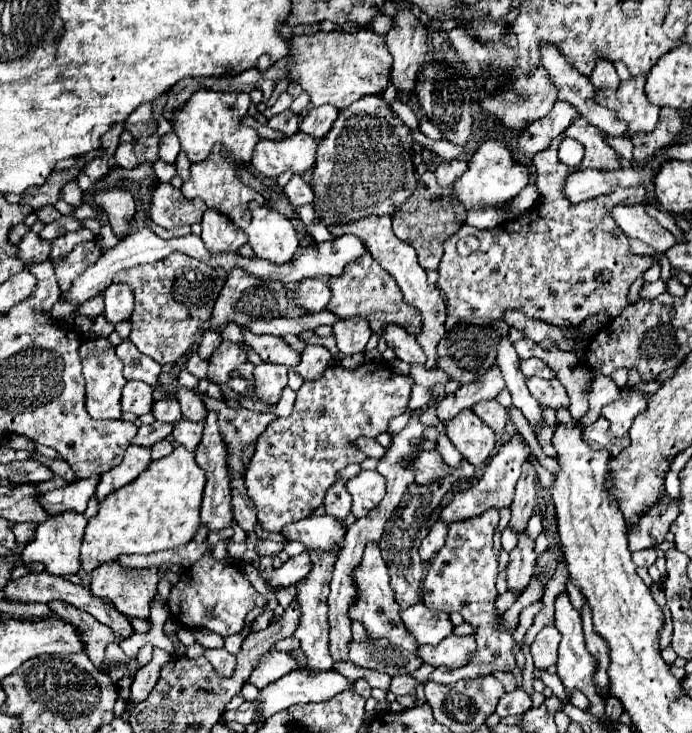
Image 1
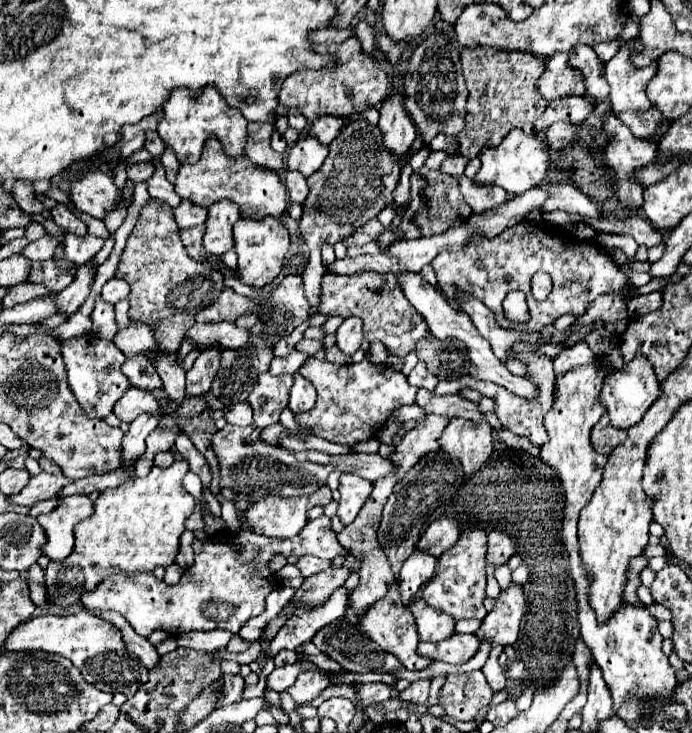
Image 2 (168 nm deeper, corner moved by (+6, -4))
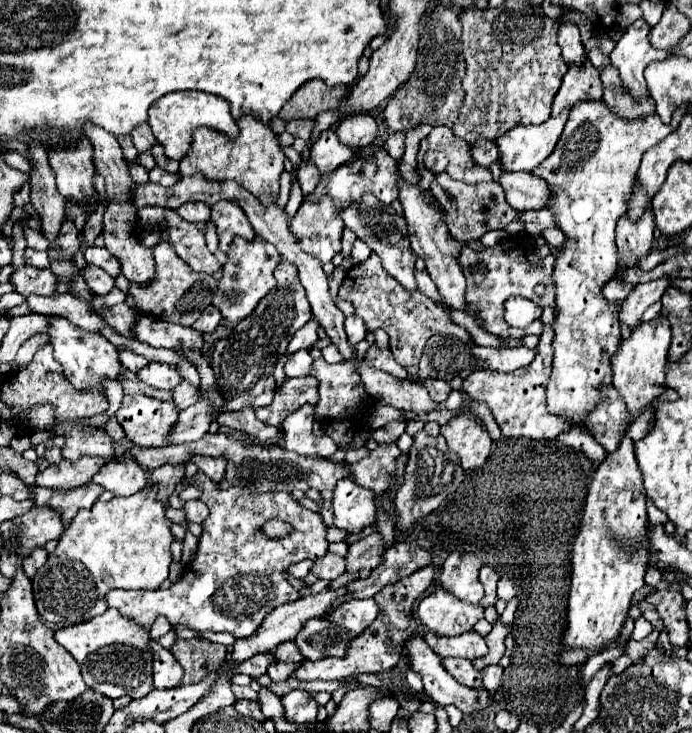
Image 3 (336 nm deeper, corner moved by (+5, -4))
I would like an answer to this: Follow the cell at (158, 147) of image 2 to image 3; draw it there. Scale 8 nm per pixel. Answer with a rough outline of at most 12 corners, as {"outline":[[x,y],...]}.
{"outline":[[147,122],[131,132],[133,144],[139,152],[151,150],[155,144]]}

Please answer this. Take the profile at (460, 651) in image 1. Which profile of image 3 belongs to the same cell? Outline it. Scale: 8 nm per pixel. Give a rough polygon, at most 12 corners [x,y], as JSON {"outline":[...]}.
{"outline":[[427,632],[425,642],[443,658],[475,660],[487,652],[483,636],[455,638]]}

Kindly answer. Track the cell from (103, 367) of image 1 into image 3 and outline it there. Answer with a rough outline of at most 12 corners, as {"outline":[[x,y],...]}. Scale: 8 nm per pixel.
{"outline":[[51,316],[49,344],[77,390],[121,372],[101,334]]}

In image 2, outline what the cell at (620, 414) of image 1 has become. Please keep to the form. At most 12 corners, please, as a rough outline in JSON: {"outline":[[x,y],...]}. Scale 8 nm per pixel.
{"outline":[[634,358],[604,380],[610,424],[628,430],[660,396],[652,364]]}

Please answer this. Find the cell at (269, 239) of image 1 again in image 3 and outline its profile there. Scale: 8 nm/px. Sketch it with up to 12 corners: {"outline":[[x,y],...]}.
{"outline":[[259,236],[235,238],[211,300],[237,324],[275,288],[281,260]]}

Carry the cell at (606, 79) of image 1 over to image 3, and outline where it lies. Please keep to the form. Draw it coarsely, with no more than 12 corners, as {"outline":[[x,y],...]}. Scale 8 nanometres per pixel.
{"outline":[[559,20],[557,44],[567,64],[581,64],[579,28]]}

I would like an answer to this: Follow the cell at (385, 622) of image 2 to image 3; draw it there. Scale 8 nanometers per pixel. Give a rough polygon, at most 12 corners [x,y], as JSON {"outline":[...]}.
{"outline":[[413,636],[405,644],[411,668],[437,706],[477,714],[493,704],[485,688],[459,684]]}

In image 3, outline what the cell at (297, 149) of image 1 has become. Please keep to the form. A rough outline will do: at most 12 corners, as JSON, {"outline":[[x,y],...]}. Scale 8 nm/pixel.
{"outline":[[325,130],[309,160],[321,174],[355,160],[359,152]]}

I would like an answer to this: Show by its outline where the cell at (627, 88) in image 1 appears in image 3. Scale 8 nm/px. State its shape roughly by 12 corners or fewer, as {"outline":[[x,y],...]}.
{"outline":[[635,20],[609,56],[625,90],[649,98],[643,70],[669,56]]}

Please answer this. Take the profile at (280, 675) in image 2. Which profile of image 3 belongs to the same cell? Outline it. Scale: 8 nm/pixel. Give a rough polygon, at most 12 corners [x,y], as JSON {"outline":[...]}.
{"outline":[[425,566],[375,594],[379,616],[345,658],[305,660],[297,680],[387,672],[417,634],[415,600],[431,586]]}

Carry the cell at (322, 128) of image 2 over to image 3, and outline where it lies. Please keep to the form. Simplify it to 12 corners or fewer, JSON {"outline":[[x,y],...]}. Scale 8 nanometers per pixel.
{"outline":[[351,116],[335,132],[347,146],[363,148],[377,138],[375,118]]}

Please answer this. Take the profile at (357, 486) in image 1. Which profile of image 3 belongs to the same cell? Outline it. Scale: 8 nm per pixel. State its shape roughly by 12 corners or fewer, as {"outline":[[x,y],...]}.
{"outline":[[349,478],[333,490],[333,524],[359,534],[375,522],[369,490]]}

